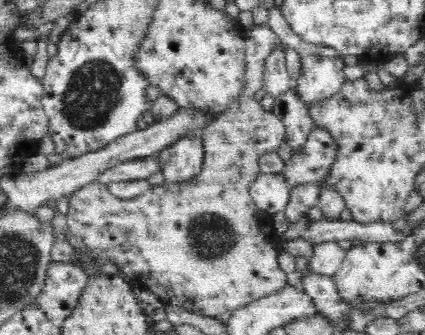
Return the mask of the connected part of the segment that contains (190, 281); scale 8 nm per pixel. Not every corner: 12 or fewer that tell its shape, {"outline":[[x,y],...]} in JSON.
{"outline":[[268,23],[201,173],[69,195],[68,232],[163,304],[224,318],[287,285],[250,185],[286,141]]}

